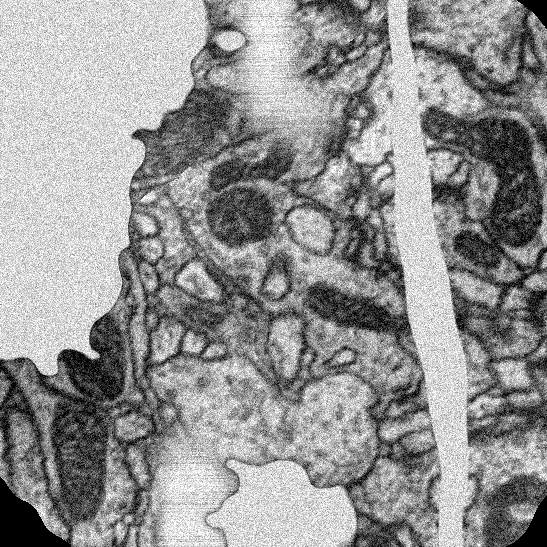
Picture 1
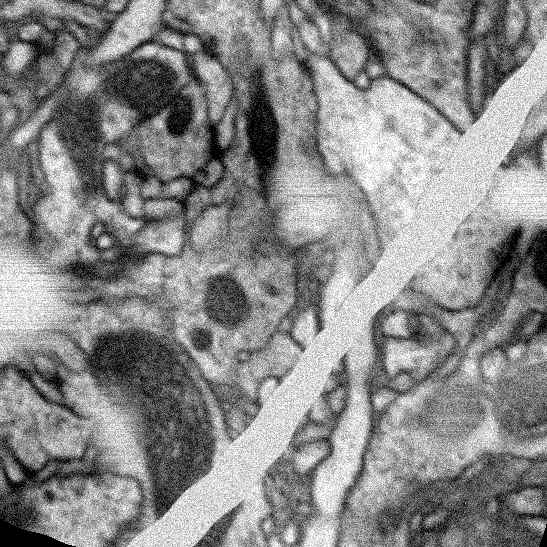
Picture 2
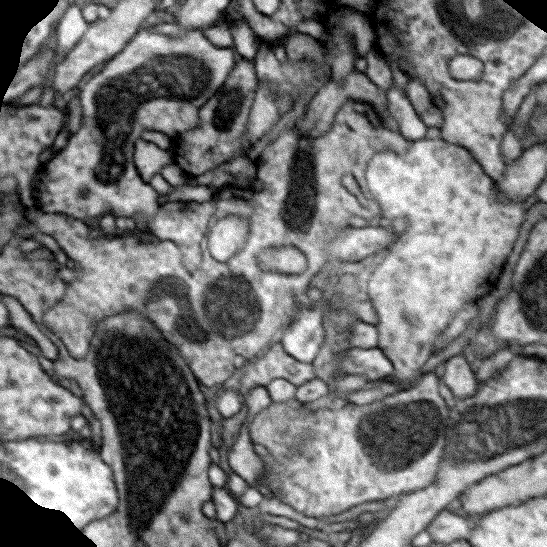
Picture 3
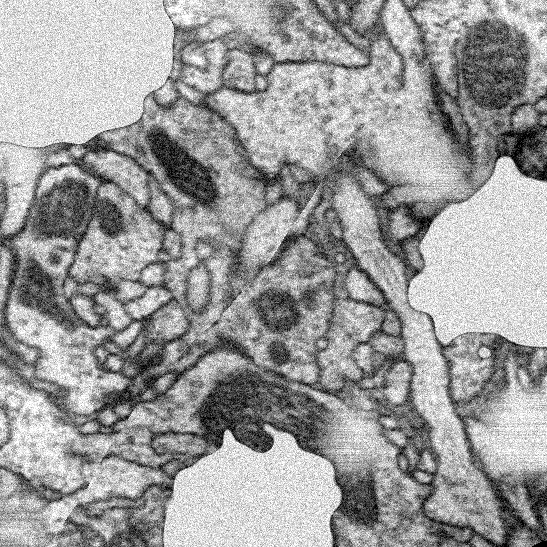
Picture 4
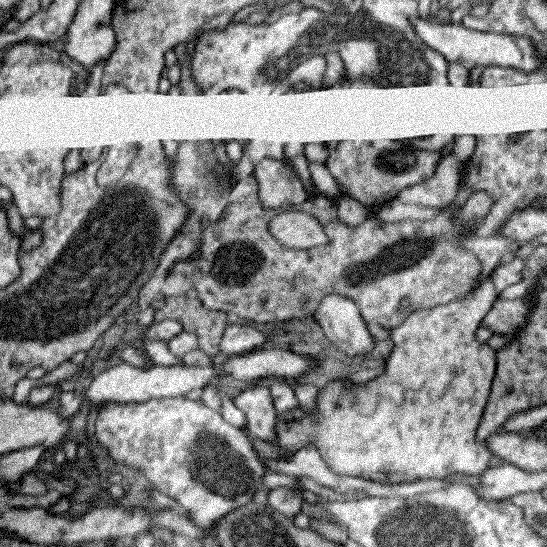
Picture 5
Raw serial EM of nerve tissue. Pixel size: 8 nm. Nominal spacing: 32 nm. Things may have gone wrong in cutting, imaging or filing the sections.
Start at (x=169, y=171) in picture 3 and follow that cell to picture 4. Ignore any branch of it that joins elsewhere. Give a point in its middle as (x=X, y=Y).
(x=125, y=290)

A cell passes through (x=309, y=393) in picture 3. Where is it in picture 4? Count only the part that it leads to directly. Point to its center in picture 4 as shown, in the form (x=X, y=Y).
(x=392, y=323)

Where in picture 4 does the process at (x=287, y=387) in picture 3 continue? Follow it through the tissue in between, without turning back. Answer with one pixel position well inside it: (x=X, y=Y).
(x=390, y=345)

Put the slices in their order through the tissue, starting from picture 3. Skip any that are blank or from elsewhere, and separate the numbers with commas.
3, 1, 5, 2, 4

